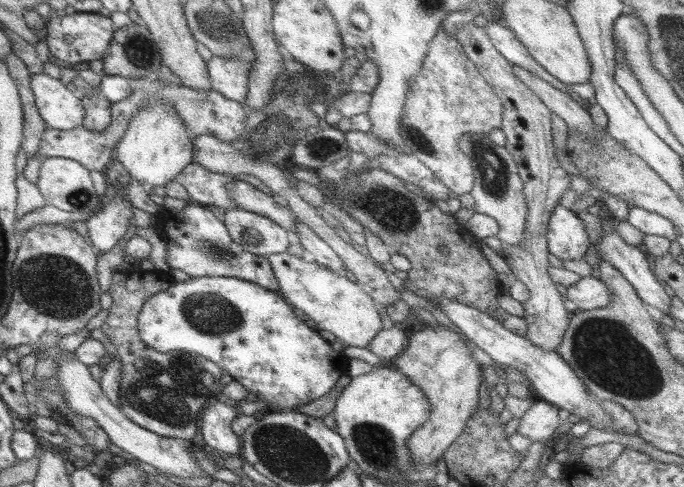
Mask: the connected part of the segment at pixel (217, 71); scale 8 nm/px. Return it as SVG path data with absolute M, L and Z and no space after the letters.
M213 56L207 62L207 71L211 89L220 92L228 100L243 103L248 94L250 65L235 59Z

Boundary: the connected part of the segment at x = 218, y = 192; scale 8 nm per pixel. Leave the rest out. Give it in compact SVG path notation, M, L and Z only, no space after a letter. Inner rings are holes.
M192 162L175 176L175 180L188 192L188 203L214 205L222 212L227 208L237 208L229 198L226 185L234 182L233 175L212 172Z

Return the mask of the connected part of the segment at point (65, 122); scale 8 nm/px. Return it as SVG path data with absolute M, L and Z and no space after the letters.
M43 72L34 74L31 75L30 88L36 108L47 128L67 131L83 124L86 112L81 98L70 91L60 79Z

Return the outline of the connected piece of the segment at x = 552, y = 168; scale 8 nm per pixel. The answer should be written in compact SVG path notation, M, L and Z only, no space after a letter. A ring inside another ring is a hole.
M473 21L466 22L460 26L456 31L455 40L462 46L464 55L478 68L480 76L492 86L492 92L500 98L503 106L502 125L500 130L506 136L505 149L512 155L514 162L517 164L518 174L523 182L523 200L526 202L526 221L524 221L524 239L522 243L516 245L508 245L502 248L505 261L507 262L512 274L516 279L520 280L526 285L529 292L528 300L523 305L525 310L524 319L526 319L526 339L540 347L544 351L556 351L558 343L562 341L562 335L566 334L568 323L573 312L565 308L563 301L566 299L556 289L556 284L550 274L548 274L549 250L547 248L546 229L548 229L548 219L554 211L554 207L560 203L564 194L571 189L571 176L566 170L562 169L558 160L556 159L555 147L552 143L551 132L551 112L548 107L520 80L514 73L513 65L503 58L494 48L493 44L488 38L487 32L484 28L477 26Z

